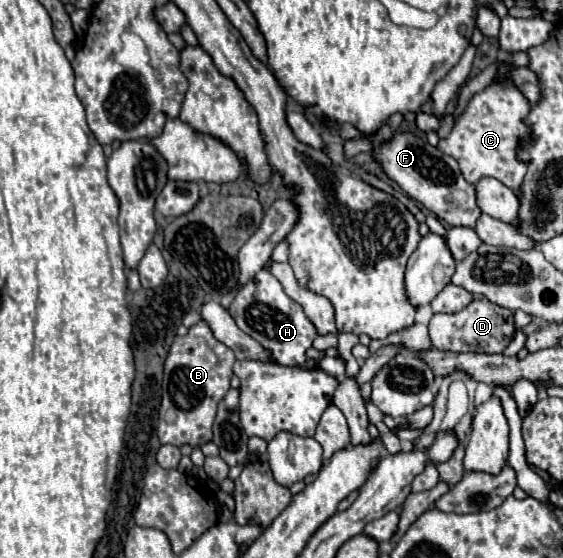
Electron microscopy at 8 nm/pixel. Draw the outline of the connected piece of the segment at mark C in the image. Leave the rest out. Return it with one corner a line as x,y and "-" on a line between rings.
502,63
498,67
496,79
484,91
476,93
470,99
466,111
458,117
452,133
446,139
440,139
438,149
458,161
460,171
468,183
476,185
484,177
494,177
518,193
528,171
528,163
518,159
518,153
532,137
532,127
524,123
532,105
512,83
512,79
504,77
512,69
514,65
510,63

